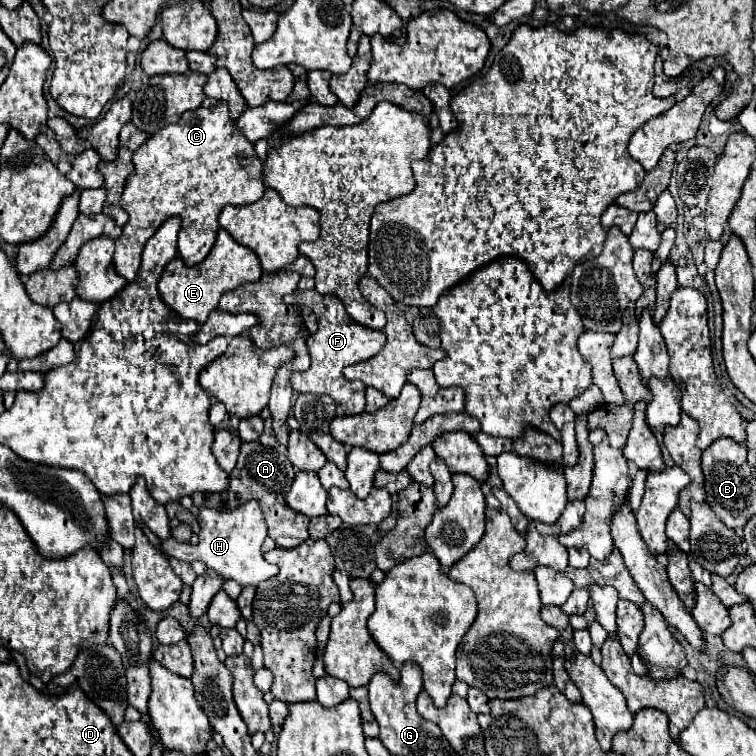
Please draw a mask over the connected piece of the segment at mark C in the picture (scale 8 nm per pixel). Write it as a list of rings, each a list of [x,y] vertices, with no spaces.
[[[227,102],[211,108],[185,112],[179,122],[157,130],[143,146],[133,152],[135,174],[129,176],[121,206],[129,214],[123,234],[115,240],[115,270],[133,282],[141,266],[141,252],[151,234],[171,216],[181,216],[179,254],[191,266],[199,264],[215,244],[219,214],[227,204],[253,204],[263,192],[263,162],[257,158],[253,144],[229,118]]]

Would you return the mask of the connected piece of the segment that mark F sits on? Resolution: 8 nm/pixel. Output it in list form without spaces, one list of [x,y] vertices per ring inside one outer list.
[[[313,290],[307,292],[295,292],[283,298],[287,304],[305,304],[309,306],[309,300],[313,302],[311,308],[317,314],[319,320],[319,330],[309,336],[307,348],[311,356],[311,368],[305,372],[293,372],[291,374],[291,386],[299,394],[327,394],[335,400],[339,414],[361,414],[365,410],[365,384],[359,380],[345,380],[341,376],[341,370],[349,364],[363,362],[373,358],[385,344],[385,334],[381,330],[365,328],[353,318],[347,316],[343,302],[337,296],[321,296]]]

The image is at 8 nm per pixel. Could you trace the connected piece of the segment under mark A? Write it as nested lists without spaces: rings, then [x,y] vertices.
[[[243,442],[237,466],[229,474],[229,490],[225,490],[223,494],[193,494],[193,502],[195,506],[231,510],[247,500],[257,500],[263,508],[269,536],[277,542],[279,548],[295,548],[309,538],[309,532],[307,532],[309,518],[289,508],[285,500],[289,494],[289,486],[293,484],[293,476],[295,476],[295,470],[285,452],[281,452],[279,448],[263,446],[261,442]]]

